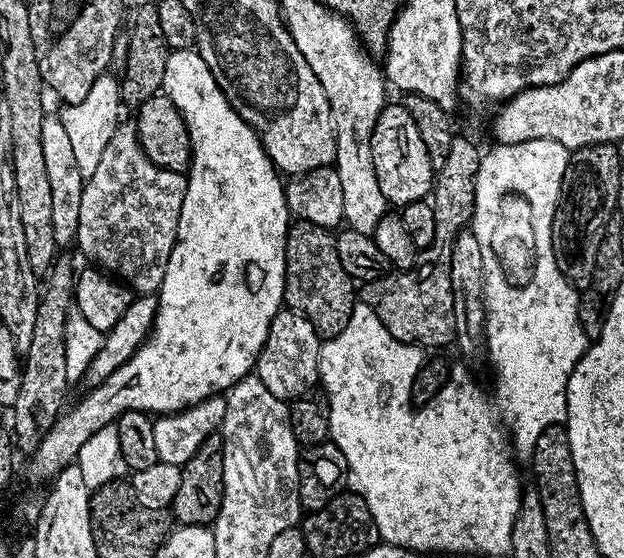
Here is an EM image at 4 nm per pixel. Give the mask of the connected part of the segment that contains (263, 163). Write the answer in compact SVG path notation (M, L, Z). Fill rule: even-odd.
M195 48L169 53L162 90L184 118L190 143L190 165L186 171L188 183L182 200L182 216L178 216L176 243L158 291L156 325L144 345L122 364L122 368L106 376L102 384L91 387L72 411L69 409L56 419L30 456L32 463L28 466L28 474L32 478L51 480L73 465L84 448L80 446L86 445L103 428L104 422L115 423L122 412L143 410L149 416L172 414L206 400L211 394L231 390L235 382L253 373L256 358L266 344L270 324L285 305L284 273L290 215L284 195L285 183L268 159L260 137L228 103L206 60L202 60Z

